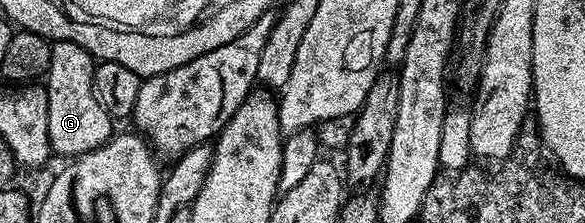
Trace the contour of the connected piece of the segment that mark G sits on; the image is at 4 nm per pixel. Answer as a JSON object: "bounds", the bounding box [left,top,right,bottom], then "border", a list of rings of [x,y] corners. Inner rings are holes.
{"bounds":[44,41,115,159],"border":[[[71,41],[51,44],[51,67],[44,76],[48,95],[48,139],[55,154],[63,153],[73,159],[93,149],[99,149],[115,132],[115,122],[104,111],[94,94],[94,67],[96,61],[89,51]]]}

